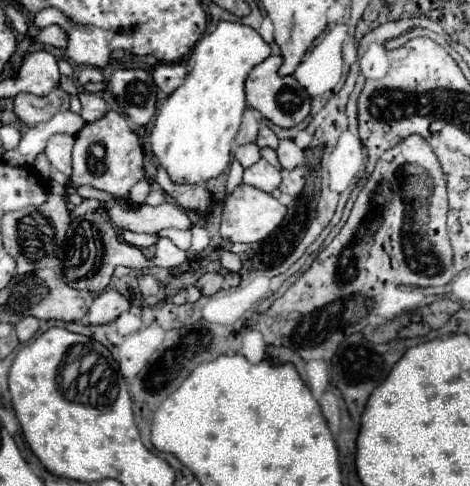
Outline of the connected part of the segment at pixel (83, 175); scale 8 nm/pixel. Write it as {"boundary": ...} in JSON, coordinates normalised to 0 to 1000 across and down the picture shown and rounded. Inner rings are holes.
{"boundary":[[[232,228],[219,245],[185,253],[160,282],[155,360],[160,381],[189,381],[236,397],[249,409],[274,414],[279,385],[309,364],[304,315],[291,278],[279,270],[274,245],[262,233]]]}

